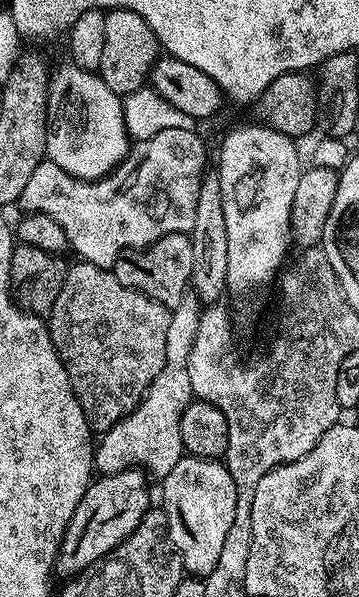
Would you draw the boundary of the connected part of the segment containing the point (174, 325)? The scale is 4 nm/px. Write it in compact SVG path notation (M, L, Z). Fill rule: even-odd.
M188 294L184 300L171 311L165 344L165 362L152 384L147 388L140 404L128 416L120 419L112 429L105 431L97 439L94 447L94 468L99 475L105 476L141 468L151 479L161 480L176 468L176 464L184 457L182 441L180 440L180 416L184 416L184 408L194 400L188 377L188 357L192 352L193 341L196 340L196 331L199 327L199 316L202 308L195 295Z

